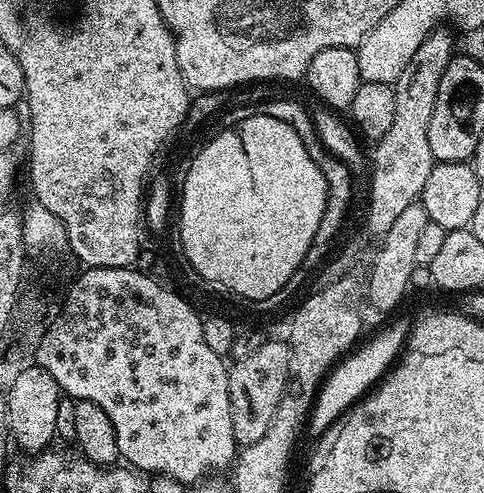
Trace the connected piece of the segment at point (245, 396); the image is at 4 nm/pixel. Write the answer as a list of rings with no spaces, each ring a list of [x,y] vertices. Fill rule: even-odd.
[[[280,346],[262,347],[249,357],[234,360],[230,364],[227,376],[229,377],[229,405],[233,413],[233,437],[236,444],[245,449],[261,441],[261,437],[265,437],[277,413],[277,405],[285,393],[285,385],[289,377],[288,355]]]

